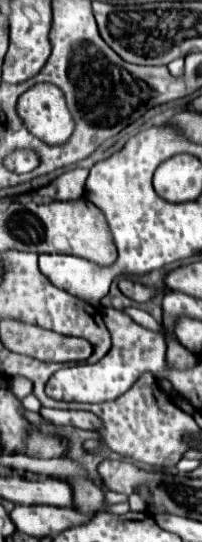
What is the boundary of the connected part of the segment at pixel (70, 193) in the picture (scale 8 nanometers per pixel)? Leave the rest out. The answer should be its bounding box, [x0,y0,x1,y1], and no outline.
[49,168,89,200]

